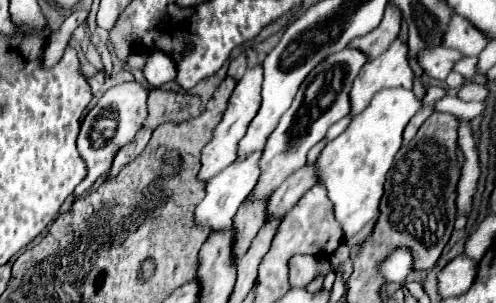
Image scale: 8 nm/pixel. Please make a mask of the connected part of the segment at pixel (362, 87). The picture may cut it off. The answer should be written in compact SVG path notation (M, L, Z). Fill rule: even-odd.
M398 39L392 43L392 47L386 53L368 61L360 69L350 91L350 101L352 101L350 117L364 111L364 107L372 101L372 97L382 89L388 89L388 87L412 89L414 73L408 65L406 51L408 47Z

